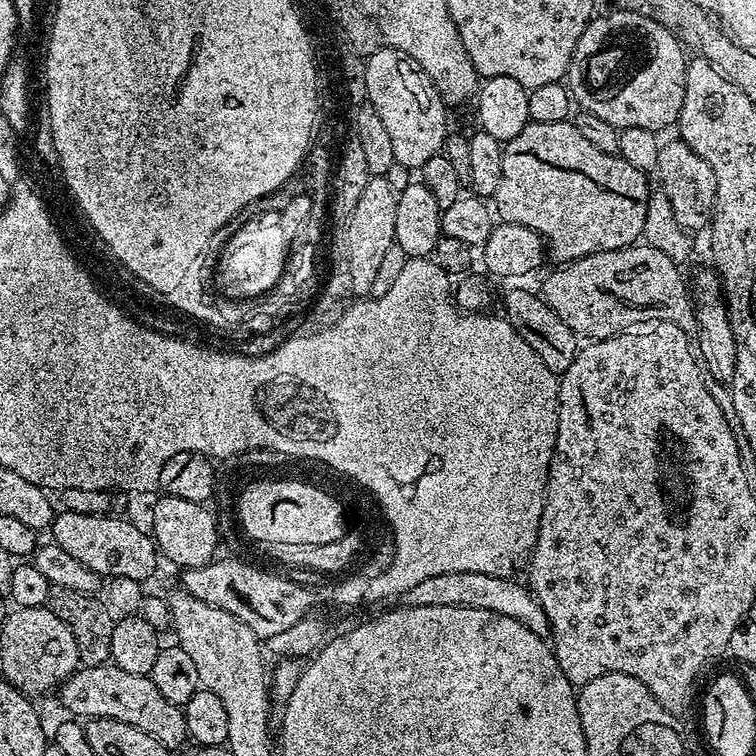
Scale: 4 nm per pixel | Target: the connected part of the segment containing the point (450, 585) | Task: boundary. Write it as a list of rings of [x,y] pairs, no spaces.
[[[434,574],[434,578],[426,578],[418,582],[402,597],[403,607],[414,606],[466,606],[478,610],[490,610],[494,614],[502,614],[505,618],[514,618],[514,622],[522,622],[534,634],[547,637],[550,629],[548,619],[540,606],[538,606],[531,591],[516,578],[507,576],[494,576],[492,574]]]

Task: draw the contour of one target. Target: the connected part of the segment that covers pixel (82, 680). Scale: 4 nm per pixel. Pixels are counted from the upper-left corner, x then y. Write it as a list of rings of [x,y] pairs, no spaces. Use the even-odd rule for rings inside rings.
[[[111,662],[93,668],[80,666],[59,685],[59,692],[61,706],[73,717],[126,722],[170,750],[183,749],[188,740],[183,707],[162,698],[151,675],[130,674]]]

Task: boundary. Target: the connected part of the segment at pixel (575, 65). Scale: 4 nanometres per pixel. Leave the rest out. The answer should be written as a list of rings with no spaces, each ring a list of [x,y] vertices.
[[[611,11],[605,16],[593,15],[574,46],[566,73],[566,87],[571,103],[617,130],[628,127],[660,130],[667,124],[675,125],[680,119],[680,106],[684,97],[685,49],[676,36],[658,22],[642,18],[642,14]]]

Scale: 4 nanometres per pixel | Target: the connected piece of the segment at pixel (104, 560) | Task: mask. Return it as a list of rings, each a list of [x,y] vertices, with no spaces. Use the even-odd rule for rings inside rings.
[[[57,511],[50,525],[51,543],[66,550],[71,558],[86,566],[100,578],[130,578],[139,582],[147,582],[152,576],[152,571],[156,568],[158,561],[158,549],[149,533],[144,532],[136,524],[131,524],[128,520],[123,520],[117,514],[100,515],[100,514],[78,514]]]

